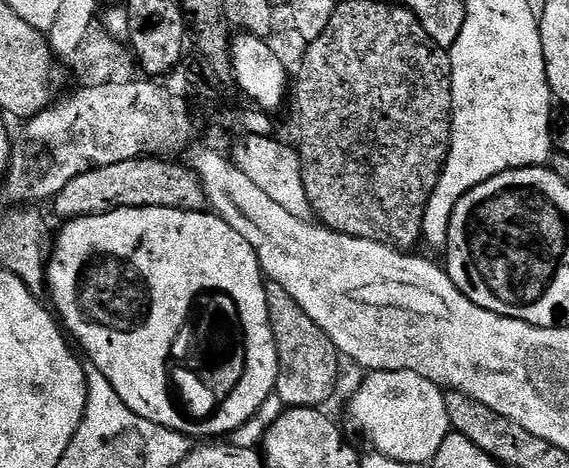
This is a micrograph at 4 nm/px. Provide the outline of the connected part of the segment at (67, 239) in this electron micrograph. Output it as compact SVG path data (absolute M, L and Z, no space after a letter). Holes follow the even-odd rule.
M118 208L105 214L70 218L63 225L60 231L55 231L52 257L48 259L47 297L52 297L55 317L62 323L71 341L77 347L80 345L84 349L83 357L95 364L98 372L106 376L106 380L110 380L110 388L114 388L114 392L122 396L122 404L126 404L130 412L162 428L187 434L193 440L216 440L219 439L216 438L219 434L231 436L235 430L242 428L242 424L246 424L260 411L262 404L266 404L268 397L276 393L276 382L280 379L280 361L270 312L266 308L266 279L254 248L250 248L250 244L246 244L246 240L242 240L242 236L234 232L234 228L226 224L226 220L222 220L214 212L204 210ZM203 290L204 300L201 304L192 302Z

